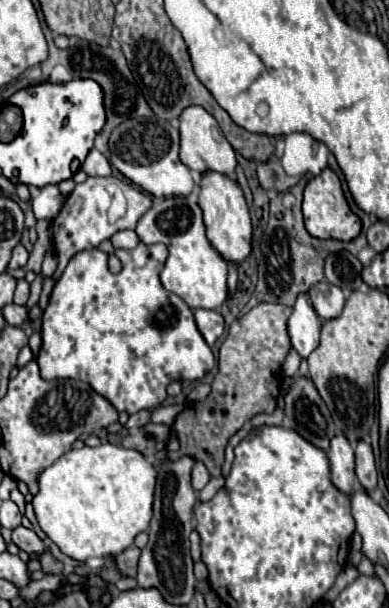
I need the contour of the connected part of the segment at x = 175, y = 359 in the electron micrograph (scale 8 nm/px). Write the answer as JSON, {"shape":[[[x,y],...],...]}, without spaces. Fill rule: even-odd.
{"shape":[[[138,244],[132,250],[116,250],[122,262],[122,270],[112,274],[108,270],[108,256],[94,248],[74,254],[64,274],[56,282],[48,308],[42,316],[42,350],[38,354],[38,366],[44,380],[74,378],[88,382],[98,394],[102,394],[118,412],[154,410],[166,400],[166,386],[172,380],[200,380],[208,374],[216,360],[202,338],[192,310],[176,294],[168,292],[160,282],[160,270],[164,266],[166,246],[162,244]]]}

